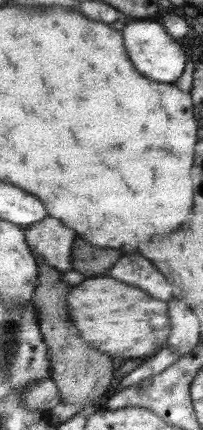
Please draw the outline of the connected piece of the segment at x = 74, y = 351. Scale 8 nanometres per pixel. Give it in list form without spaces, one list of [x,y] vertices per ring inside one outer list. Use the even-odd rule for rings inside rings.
[[[35,253],[32,256],[36,259],[39,268],[37,288],[32,296],[31,302],[39,309],[37,322],[39,324],[40,336],[43,337],[43,344],[47,346],[50,359],[50,379],[53,386],[58,390],[59,398],[66,404],[80,404],[83,409],[92,408],[102,394],[110,390],[112,380],[112,362],[110,356],[104,352],[92,349],[86,341],[80,338],[76,326],[68,318],[68,291],[72,286],[64,284],[55,268],[44,262],[44,258],[38,257]]]

